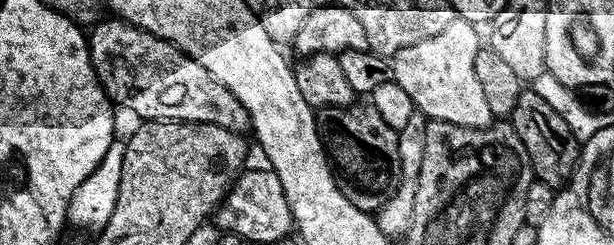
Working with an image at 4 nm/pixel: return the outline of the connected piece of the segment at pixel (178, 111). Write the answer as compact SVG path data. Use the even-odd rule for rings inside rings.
M115 16L109 19L109 22L101 20L91 27L88 52L92 56L92 67L96 70L96 77L100 79L101 86L117 107L125 106L126 109L133 110L140 120L209 122L237 132L249 129L250 121L246 108L242 108L234 92L218 84L218 80L214 80L214 76L210 76L210 72L202 68L202 64L198 64L190 55L176 49L171 42L166 42L163 38L147 34L145 30L139 30L138 27L131 26Z

